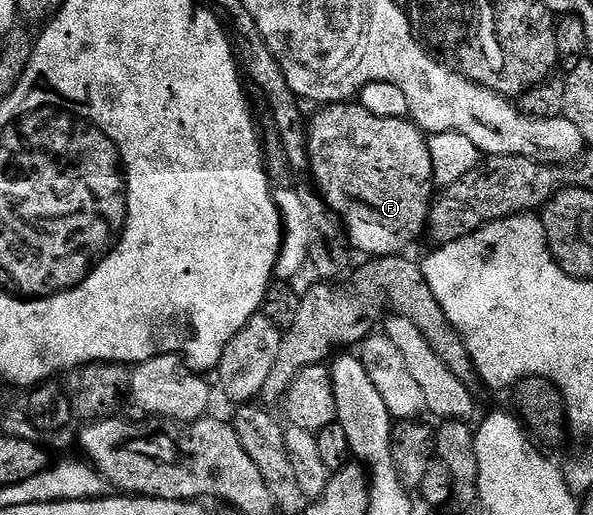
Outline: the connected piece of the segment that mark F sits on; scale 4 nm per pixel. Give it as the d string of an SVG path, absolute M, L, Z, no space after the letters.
M344 101L324 106L315 116L310 116L307 129L309 141L309 157L311 158L310 174L315 175L314 186L323 197L324 203L330 210L338 215L339 220L347 228L347 238L350 239L352 248L356 252L364 251L367 257L382 257L384 255L397 255L406 252L406 247L418 237L419 234L428 230L427 219L431 216L431 201L433 192L436 190L435 174L433 173L433 157L429 157L428 136L415 126L410 118L386 119L385 117L373 117L369 109L365 109L357 101Z

